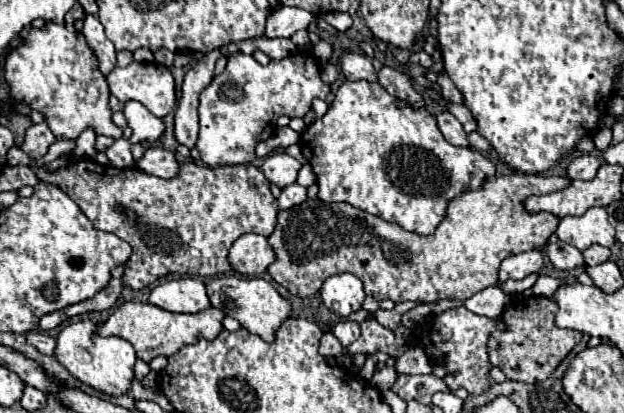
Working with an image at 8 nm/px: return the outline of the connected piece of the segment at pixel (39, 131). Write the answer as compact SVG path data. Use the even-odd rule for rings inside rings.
M43 122L43 124L33 124L31 128L27 128L25 132L25 142L21 146L21 150L31 158L37 160L39 157L47 154L49 144L53 144L57 138L53 136L51 128Z

